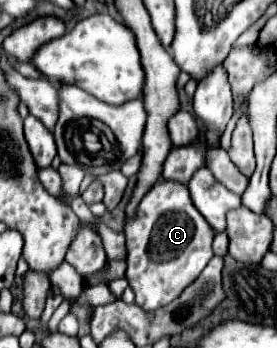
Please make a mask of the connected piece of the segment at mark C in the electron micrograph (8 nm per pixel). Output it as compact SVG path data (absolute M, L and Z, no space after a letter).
M160 179L142 197L134 211L134 219L124 227L128 249L126 279L136 295L136 305L154 311L174 301L212 259L214 229L202 219L190 203L188 187L182 183Z

